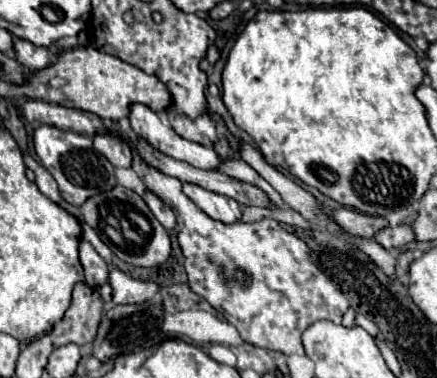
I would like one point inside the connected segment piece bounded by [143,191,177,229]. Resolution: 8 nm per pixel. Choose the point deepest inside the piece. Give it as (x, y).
(164, 213)

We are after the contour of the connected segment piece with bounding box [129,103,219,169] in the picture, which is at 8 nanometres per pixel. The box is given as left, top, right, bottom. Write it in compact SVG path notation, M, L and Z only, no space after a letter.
M131 103L129 123L131 131L139 135L143 141L147 141L159 153L185 161L199 169L217 169L219 155L211 147L203 147L199 143L179 137L173 131L173 127L163 123L163 119L157 113L153 113L153 109L149 109L147 105Z

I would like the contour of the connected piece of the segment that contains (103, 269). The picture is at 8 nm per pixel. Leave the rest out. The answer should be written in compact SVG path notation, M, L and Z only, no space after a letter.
M80 241L79 244L79 261L83 265L83 271L85 271L85 281L91 285L91 287L99 287L103 283L107 283L107 275L109 275L109 265L107 261L95 251L95 247L85 241Z

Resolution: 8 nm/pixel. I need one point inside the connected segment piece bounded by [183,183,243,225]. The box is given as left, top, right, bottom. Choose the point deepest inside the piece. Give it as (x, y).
(219, 207)

